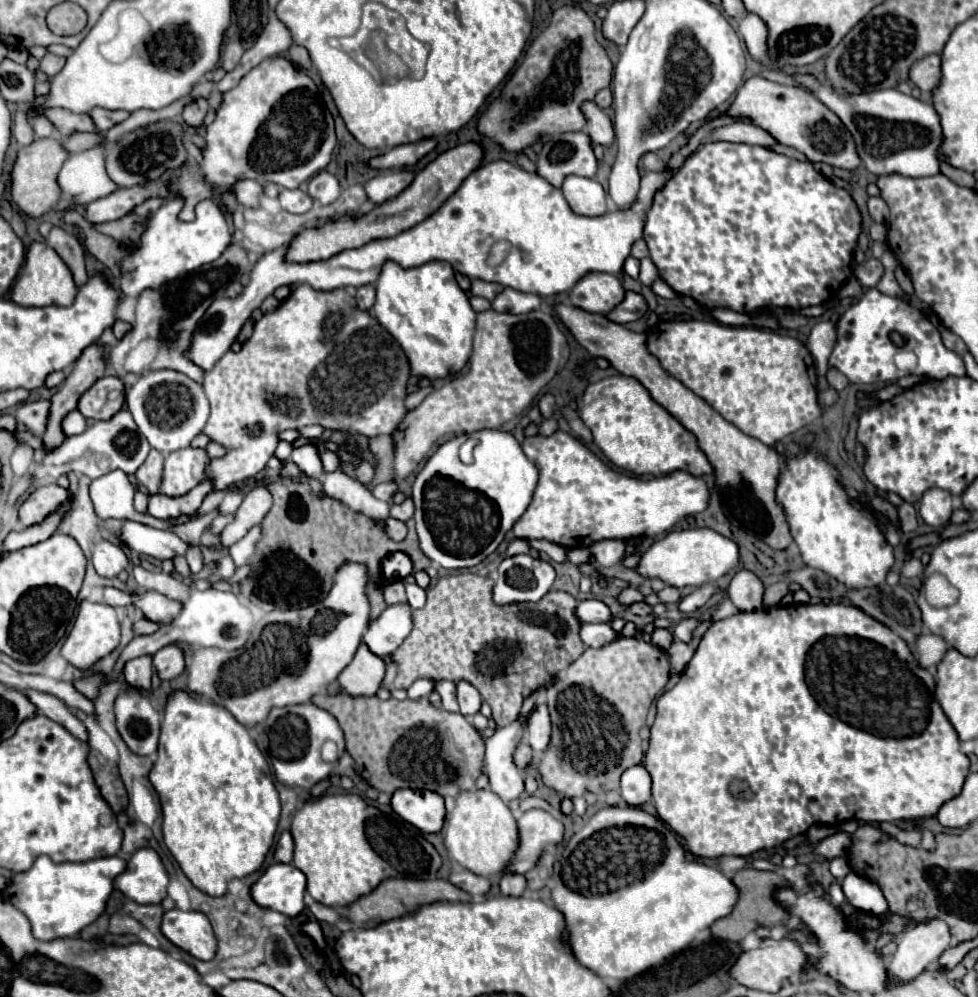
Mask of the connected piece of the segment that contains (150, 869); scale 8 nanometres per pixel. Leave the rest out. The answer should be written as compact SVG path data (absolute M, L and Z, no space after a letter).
M137 849L127 869L115 879L115 889L137 903L161 903L167 897L169 875L155 849Z

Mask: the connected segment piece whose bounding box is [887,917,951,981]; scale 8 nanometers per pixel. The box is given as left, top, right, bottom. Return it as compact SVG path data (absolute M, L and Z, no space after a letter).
M933 917L933 921L917 923L899 939L897 951L887 965L887 971L891 973L893 981L911 981L949 945L951 933L945 921Z

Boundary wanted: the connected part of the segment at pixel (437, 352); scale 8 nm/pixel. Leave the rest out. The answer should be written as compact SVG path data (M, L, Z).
M385 261L375 289L377 301L371 311L405 349L411 373L439 379L463 369L471 355L475 313L465 291L457 285L451 265L445 265L445 261L429 261L417 269L401 269L395 261Z

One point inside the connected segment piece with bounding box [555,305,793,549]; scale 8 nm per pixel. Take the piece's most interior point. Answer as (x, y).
(746, 470)

